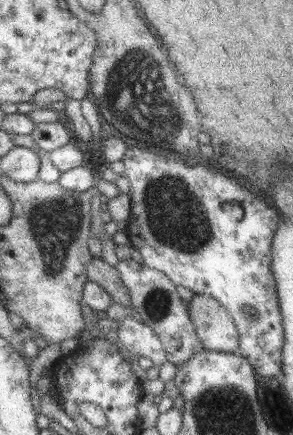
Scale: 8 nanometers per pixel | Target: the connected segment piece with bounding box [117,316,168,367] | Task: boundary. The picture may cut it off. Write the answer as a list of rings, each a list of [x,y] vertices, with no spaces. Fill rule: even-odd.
[[[127,316],[119,321],[121,324],[117,334],[120,342],[134,356],[145,356],[152,360],[154,365],[160,367],[161,364],[168,361],[166,351],[159,336],[147,324],[141,320],[130,318]]]

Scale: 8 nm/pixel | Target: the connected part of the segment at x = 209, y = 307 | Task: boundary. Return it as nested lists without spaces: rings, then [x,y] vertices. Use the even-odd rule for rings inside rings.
[[[194,293],[187,311],[204,349],[240,355],[239,332],[229,310],[212,295]]]

